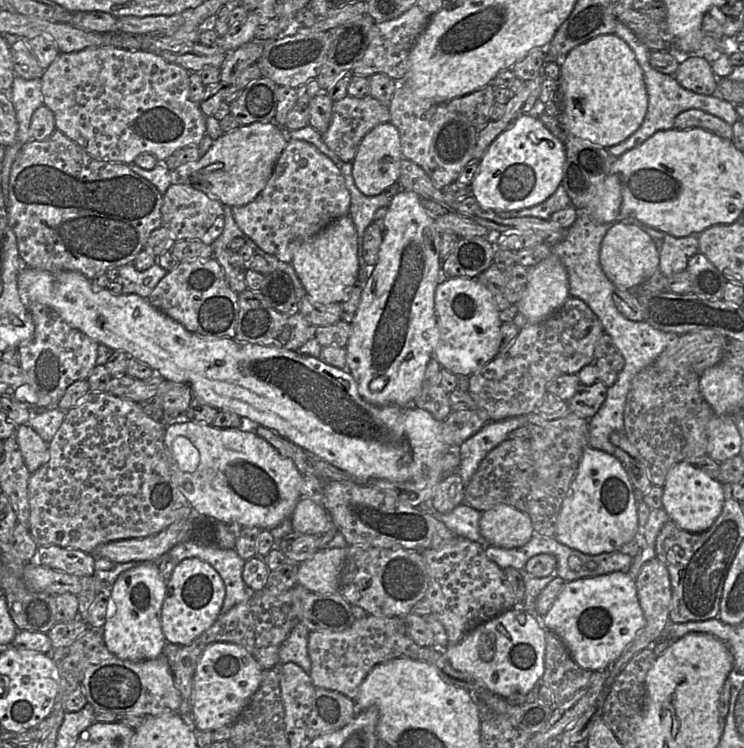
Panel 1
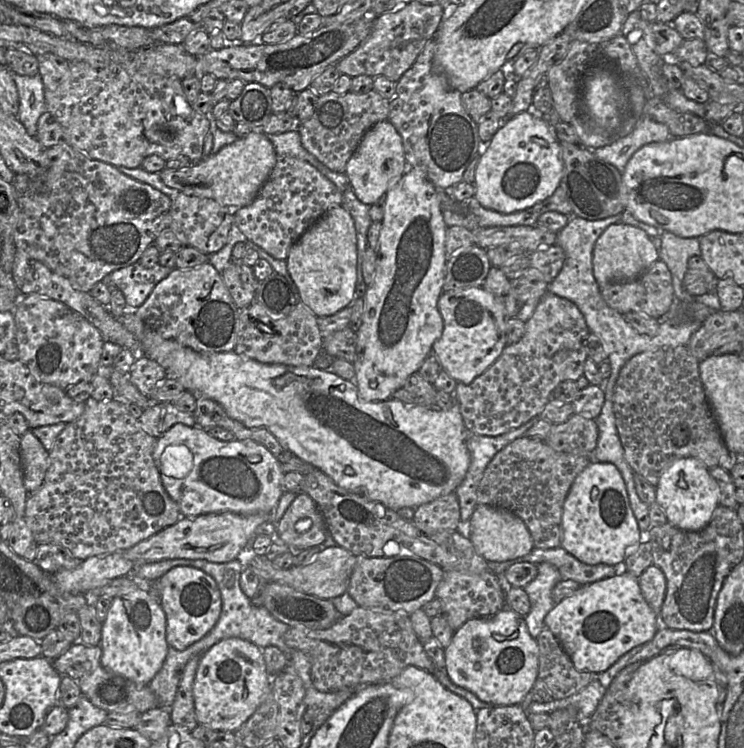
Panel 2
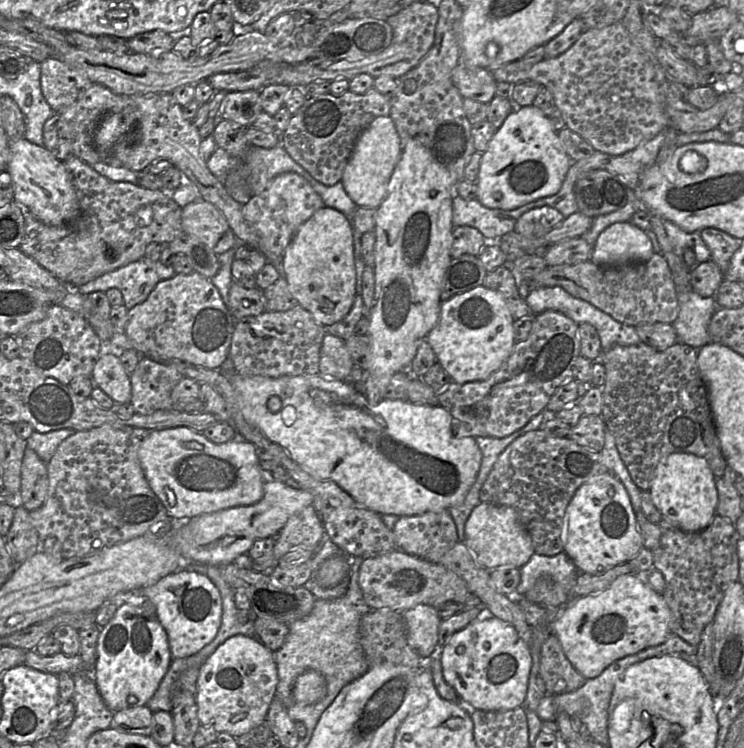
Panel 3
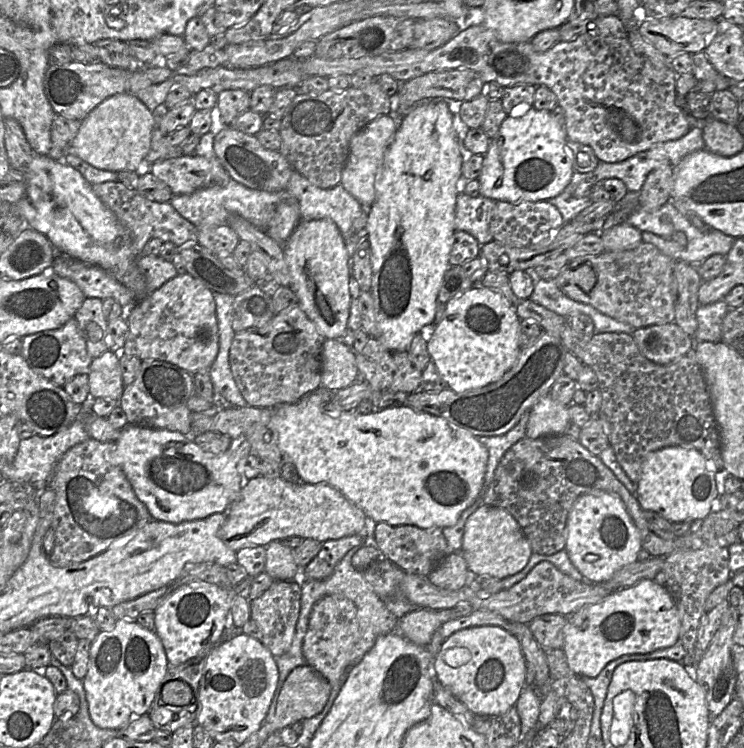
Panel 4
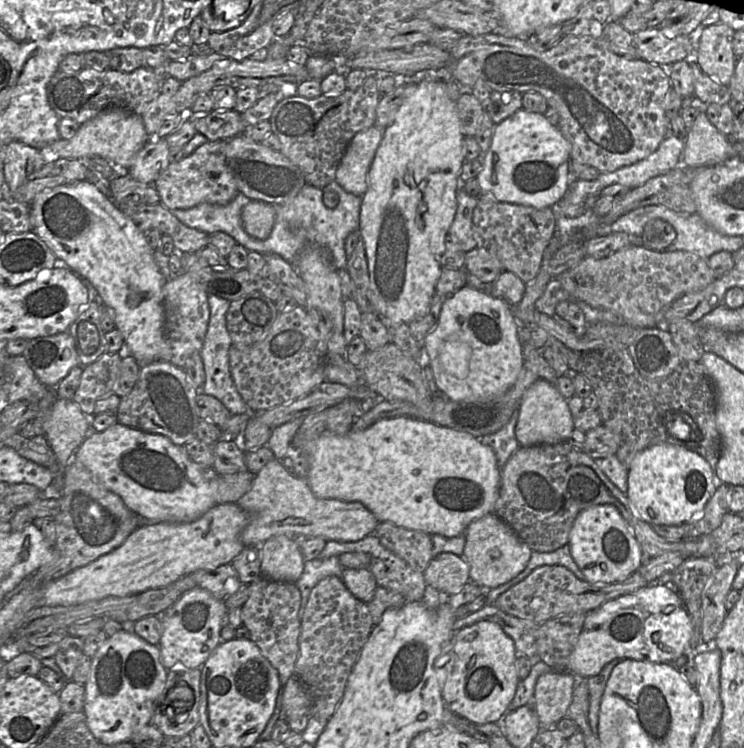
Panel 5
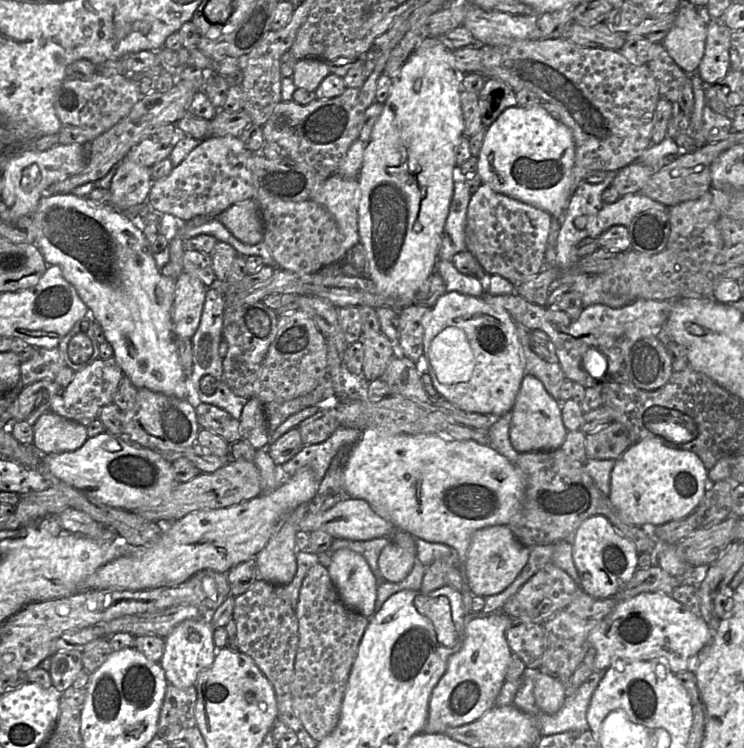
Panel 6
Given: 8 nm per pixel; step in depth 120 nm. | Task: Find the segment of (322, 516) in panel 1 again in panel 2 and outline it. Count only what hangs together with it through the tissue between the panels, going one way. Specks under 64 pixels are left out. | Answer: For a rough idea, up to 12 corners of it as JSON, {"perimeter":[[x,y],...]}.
{"perimeter":[[298,493],[276,524],[277,540],[296,551],[324,543],[316,503]]}

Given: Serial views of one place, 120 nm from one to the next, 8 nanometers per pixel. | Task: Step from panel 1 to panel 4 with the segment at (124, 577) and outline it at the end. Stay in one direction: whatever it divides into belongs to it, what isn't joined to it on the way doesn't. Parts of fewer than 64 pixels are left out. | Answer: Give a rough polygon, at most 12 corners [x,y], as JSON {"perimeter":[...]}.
{"perimeter":[[118,619],[91,643],[92,722],[148,714],[168,668],[158,635]]}

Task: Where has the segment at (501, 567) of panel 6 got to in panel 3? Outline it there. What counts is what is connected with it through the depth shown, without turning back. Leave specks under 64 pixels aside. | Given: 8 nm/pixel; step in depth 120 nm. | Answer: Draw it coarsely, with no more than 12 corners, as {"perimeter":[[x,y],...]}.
{"perimeter":[[481,502],[462,541],[488,570],[521,568],[531,538],[508,506]]}

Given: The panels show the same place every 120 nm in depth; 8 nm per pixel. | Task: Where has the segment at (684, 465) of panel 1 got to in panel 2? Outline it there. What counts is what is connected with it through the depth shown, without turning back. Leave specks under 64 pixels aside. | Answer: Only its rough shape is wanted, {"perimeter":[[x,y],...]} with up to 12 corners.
{"perimeter":[[696,458],[674,460],[655,501],[684,531],[705,528],[719,486]]}

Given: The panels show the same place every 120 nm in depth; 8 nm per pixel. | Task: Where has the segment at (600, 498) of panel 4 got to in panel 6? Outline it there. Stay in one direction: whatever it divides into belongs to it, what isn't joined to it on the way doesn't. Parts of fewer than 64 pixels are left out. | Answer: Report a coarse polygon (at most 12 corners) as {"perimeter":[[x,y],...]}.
{"perimeter":[[603,515],[571,539],[580,588],[613,597],[639,552]]}

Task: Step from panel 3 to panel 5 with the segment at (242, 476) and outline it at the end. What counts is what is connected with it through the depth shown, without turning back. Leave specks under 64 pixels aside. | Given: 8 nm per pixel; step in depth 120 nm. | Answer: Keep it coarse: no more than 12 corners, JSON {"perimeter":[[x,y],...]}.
{"perimeter":[[117,423],[75,451],[143,521],[191,522],[218,474]]}

